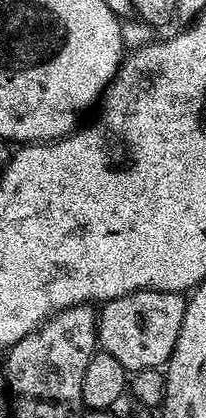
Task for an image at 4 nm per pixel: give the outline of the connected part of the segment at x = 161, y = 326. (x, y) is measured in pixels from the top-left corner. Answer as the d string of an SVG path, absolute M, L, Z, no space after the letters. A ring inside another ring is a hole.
M134 291L132 295L117 297L102 304L97 315L97 343L105 353L117 357L128 373L141 369L162 368L177 345L177 333L181 333L181 321L185 317L186 298L178 291Z

